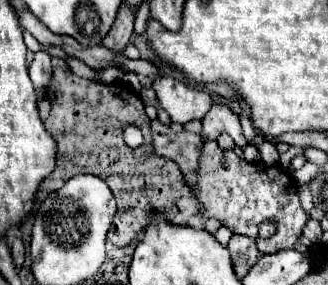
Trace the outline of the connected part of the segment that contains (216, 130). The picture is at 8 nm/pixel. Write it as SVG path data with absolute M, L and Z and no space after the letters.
M211 107L209 113L203 117L203 135L207 139L217 139L219 133L227 131L235 145L239 147L245 147L247 145L247 139L243 137L241 133L241 125L239 125L239 117L233 115L227 107Z

